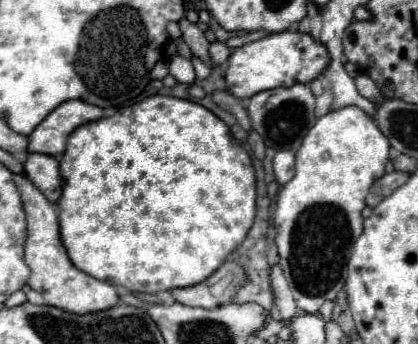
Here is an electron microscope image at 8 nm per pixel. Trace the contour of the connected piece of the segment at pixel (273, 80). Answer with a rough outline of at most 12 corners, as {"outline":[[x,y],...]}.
{"outline":[[285,30],[237,48],[225,72],[237,98],[309,84],[331,58]]}

